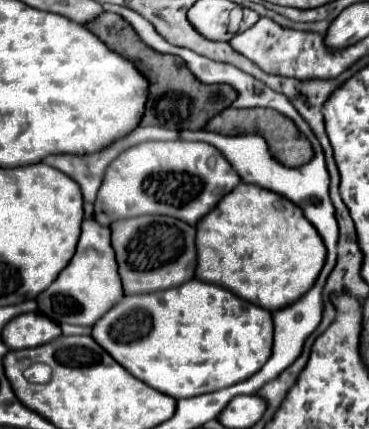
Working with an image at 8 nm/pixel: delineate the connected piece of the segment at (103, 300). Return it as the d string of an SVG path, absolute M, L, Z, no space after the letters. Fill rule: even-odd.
M85 219L71 263L59 273L47 291L37 295L39 311L55 323L95 325L95 321L99 321L99 317L103 317L103 313L107 313L107 309L121 299L123 283L119 281L115 251L111 249L111 231L109 227L99 225L95 219Z

